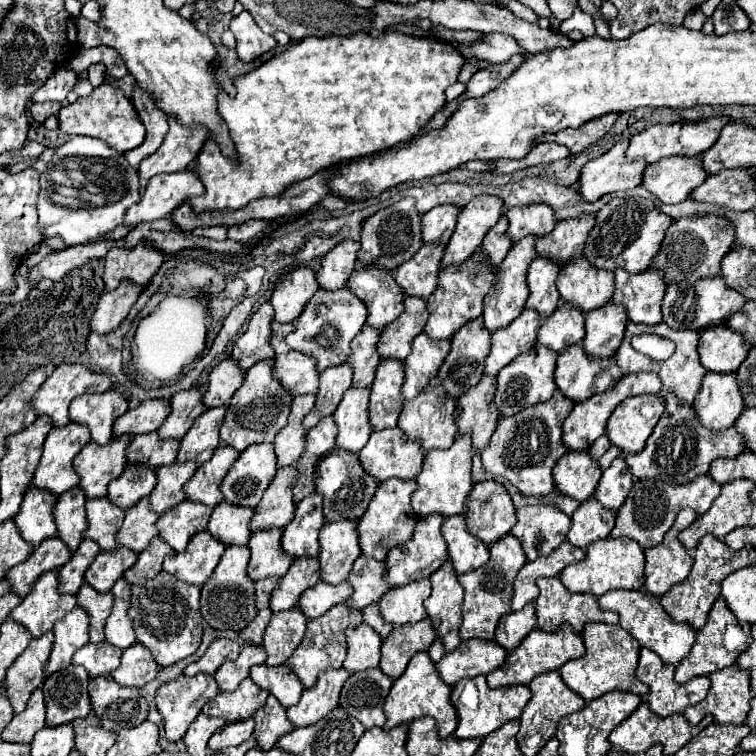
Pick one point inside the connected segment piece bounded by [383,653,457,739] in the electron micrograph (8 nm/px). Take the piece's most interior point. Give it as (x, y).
(418, 692)

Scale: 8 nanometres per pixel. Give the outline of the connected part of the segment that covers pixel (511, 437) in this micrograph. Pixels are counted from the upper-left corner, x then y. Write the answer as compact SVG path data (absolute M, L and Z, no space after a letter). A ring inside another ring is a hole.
M555 391L553 397L545 403L531 405L513 417L499 419L489 445L481 453L483 467L493 475L501 475L511 481L511 485L527 497L543 497L551 493L555 489L551 471L555 463L567 453L567 447L561 441L561 425L571 409L571 399L565 399L559 391Z

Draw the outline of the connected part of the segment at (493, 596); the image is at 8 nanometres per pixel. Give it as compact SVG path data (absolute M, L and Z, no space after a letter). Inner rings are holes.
M505 535L499 541L495 541L491 547L491 557L487 565L461 575L459 583L465 589L465 601L463 601L463 623L459 629L461 641L469 639L483 639L493 641L493 633L497 627L497 621L511 613L511 597L513 597L513 581L519 573L519 569L527 563L525 553L521 549L521 543L513 535Z

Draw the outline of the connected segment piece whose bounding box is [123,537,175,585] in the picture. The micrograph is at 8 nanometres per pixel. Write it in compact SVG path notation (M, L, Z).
M155 537L151 541L151 545L139 553L137 563L123 573L123 579L127 579L127 583L131 583L131 585L145 583L147 579L155 577L161 571L161 563L163 563L165 555L175 555L175 553L171 551L171 547L167 547L167 543L163 543L159 537Z

